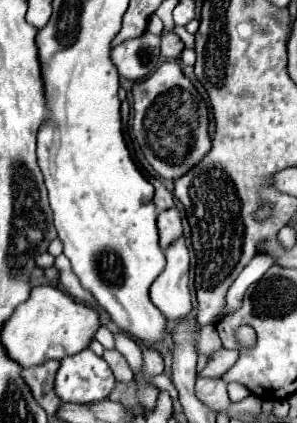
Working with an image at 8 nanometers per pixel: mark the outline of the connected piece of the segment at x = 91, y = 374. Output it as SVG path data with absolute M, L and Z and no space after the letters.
M90 349L60 361L54 391L62 403L94 403L109 397L116 384L110 365Z

